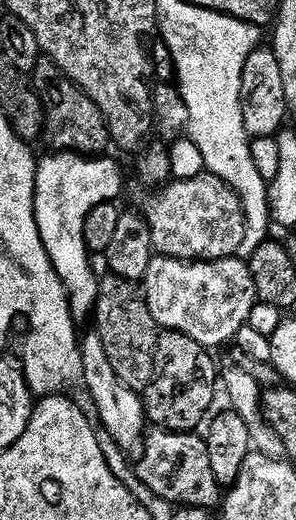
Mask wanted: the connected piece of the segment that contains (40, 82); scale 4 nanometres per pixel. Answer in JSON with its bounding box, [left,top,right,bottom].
[31,57,112,157]

